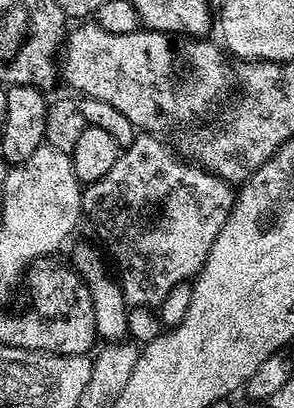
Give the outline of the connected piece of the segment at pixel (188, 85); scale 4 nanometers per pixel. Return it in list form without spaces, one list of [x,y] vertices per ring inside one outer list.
[[[94,21],[84,22],[82,25],[70,32],[66,36],[65,46],[61,51],[61,79],[67,82],[75,91],[80,91],[80,96],[89,99],[100,99],[101,101],[109,101],[109,105],[113,105],[113,109],[117,109],[121,113],[125,113],[125,117],[129,117],[129,121],[136,129],[143,133],[163,133],[159,131],[167,131],[171,126],[183,127],[186,123],[195,123],[198,119],[203,119],[227,94],[231,91],[231,83],[233,87],[233,67],[227,64],[228,56],[225,54],[224,48],[218,42],[210,43],[207,37],[172,37],[166,35],[164,31],[149,31],[140,29],[133,33],[105,33],[105,29],[101,29],[99,24]]]

